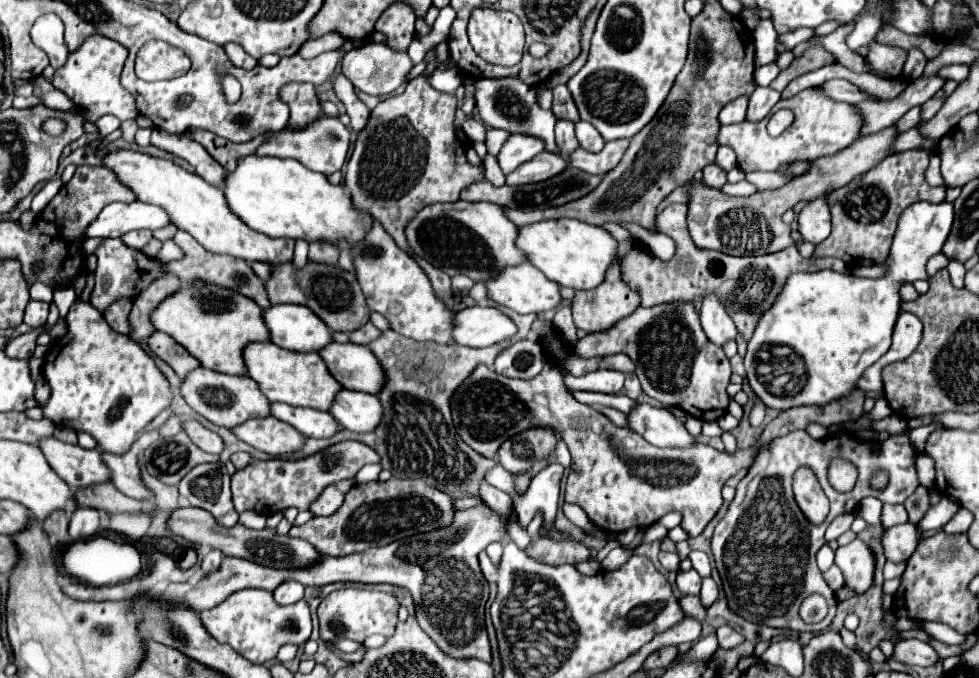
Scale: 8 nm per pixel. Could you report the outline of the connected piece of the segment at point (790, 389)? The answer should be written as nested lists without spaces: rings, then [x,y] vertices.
[[[950,202],[910,204],[900,216],[890,254],[884,262],[888,270],[880,278],[860,278],[854,274],[838,274],[834,270],[790,274],[780,296],[776,296],[776,302],[760,316],[744,356],[748,382],[758,398],[770,408],[788,410],[802,404],[828,404],[830,400],[850,394],[862,372],[888,352],[892,330],[900,314],[900,286],[918,278],[928,278],[926,262],[942,250],[952,228],[952,220],[954,206]]]

